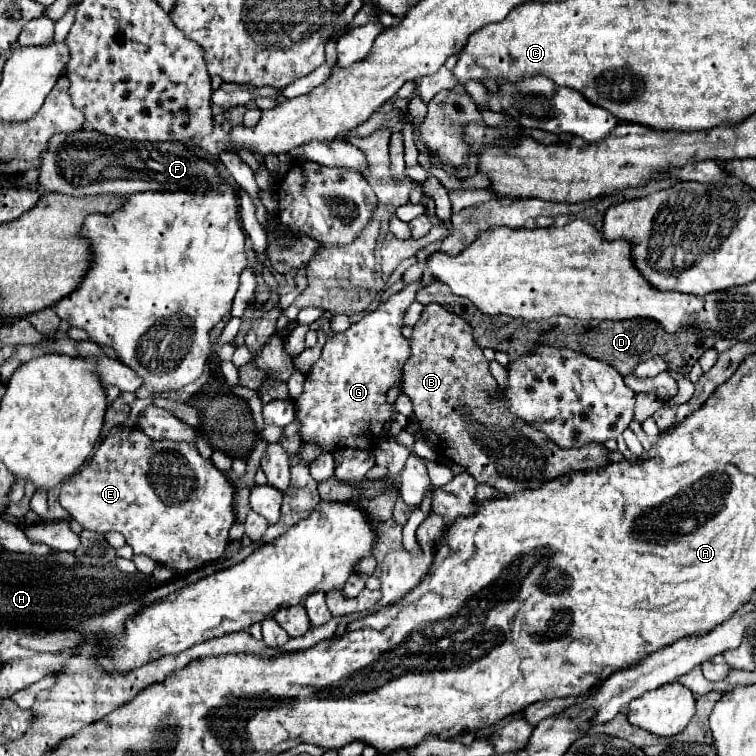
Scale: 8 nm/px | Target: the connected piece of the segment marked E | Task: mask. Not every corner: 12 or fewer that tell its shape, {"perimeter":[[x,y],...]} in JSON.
{"perimeter":[[112,427],[60,489],[180,573],[218,561],[234,489],[192,443]]}

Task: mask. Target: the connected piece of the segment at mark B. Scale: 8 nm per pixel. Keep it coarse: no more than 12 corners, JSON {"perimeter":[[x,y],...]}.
{"perimeter":[[438,303],[402,369],[424,439],[512,495],[612,463],[488,401],[470,323]]}

